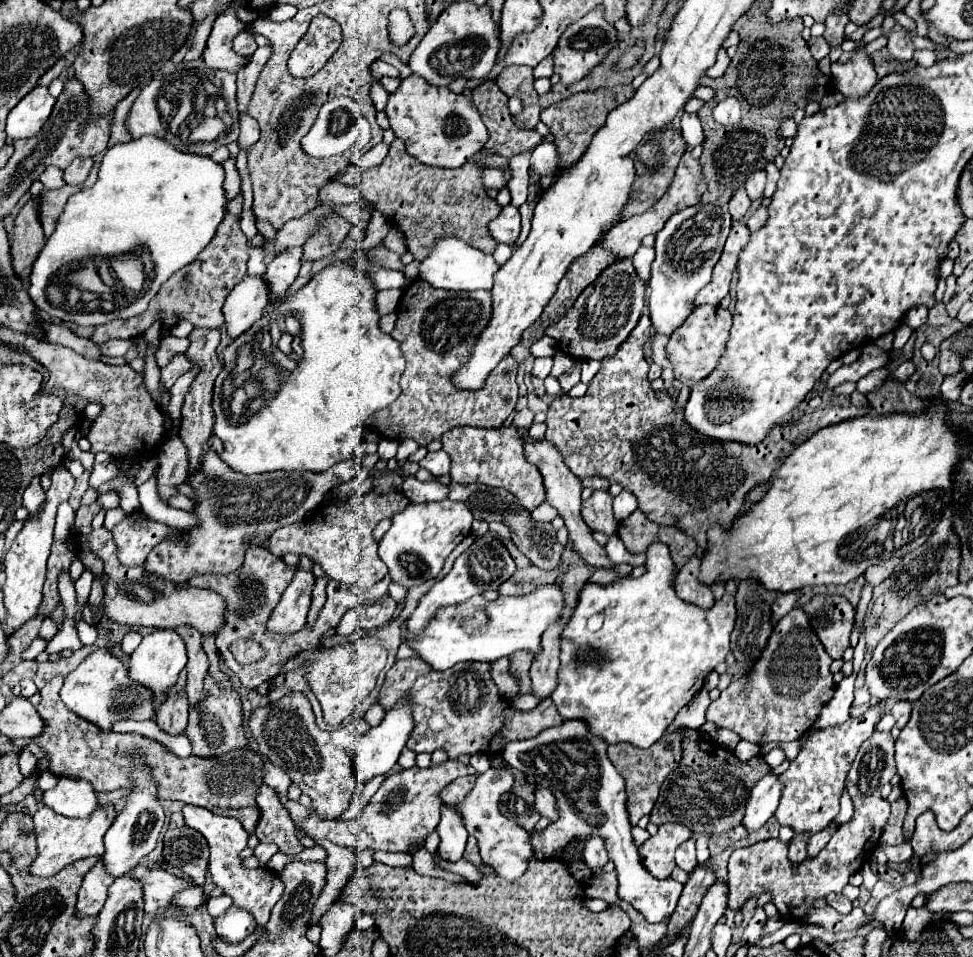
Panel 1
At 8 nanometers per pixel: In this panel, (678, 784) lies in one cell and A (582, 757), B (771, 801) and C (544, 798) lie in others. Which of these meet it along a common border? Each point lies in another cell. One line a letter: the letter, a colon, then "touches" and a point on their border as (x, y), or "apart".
A: apart
B: touches (748, 796)
C: apart

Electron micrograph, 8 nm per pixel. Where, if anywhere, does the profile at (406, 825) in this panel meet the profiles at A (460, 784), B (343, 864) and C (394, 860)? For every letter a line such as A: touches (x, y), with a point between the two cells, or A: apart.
A: touches (449, 783)
B: touches (337, 844)
C: touches (390, 851)

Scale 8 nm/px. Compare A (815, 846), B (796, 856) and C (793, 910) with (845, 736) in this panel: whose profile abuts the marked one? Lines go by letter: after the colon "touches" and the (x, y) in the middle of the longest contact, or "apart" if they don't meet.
A: touches (823, 829)
B: touches (803, 832)
C: touches (854, 758)

